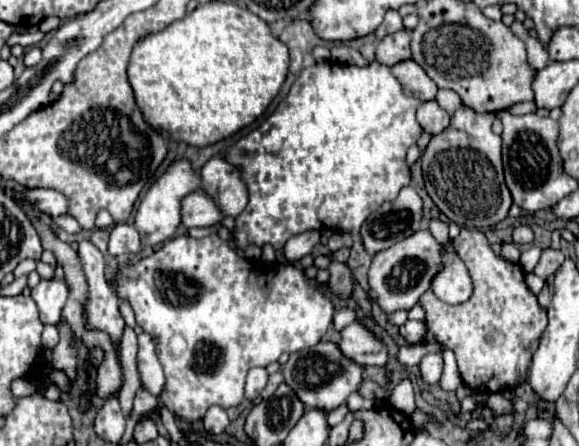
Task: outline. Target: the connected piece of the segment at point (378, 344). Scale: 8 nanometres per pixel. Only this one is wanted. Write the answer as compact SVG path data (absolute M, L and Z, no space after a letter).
M354 321L342 329L340 349L350 359L356 359L362 367L378 365L384 367L388 361L388 347L382 339L378 339L364 323Z

